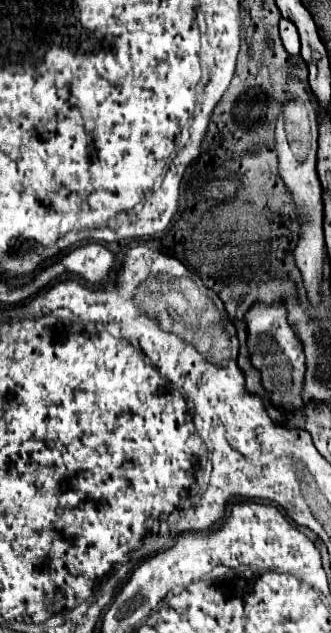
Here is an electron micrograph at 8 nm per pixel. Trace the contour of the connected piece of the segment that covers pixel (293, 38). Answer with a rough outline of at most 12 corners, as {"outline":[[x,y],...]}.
{"outline":[[280,19],[280,37],[290,55],[300,53],[298,29]]}

